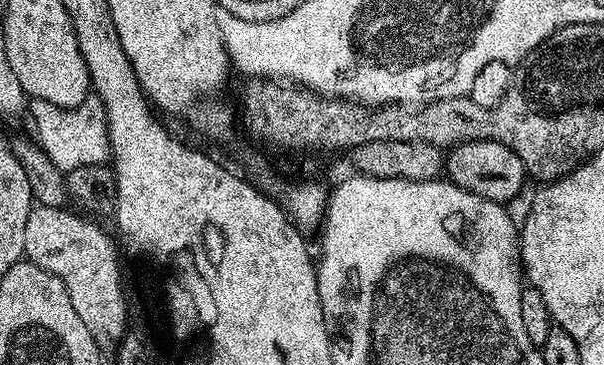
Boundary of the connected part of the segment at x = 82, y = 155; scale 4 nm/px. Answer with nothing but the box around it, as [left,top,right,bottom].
[29,95,111,171]

